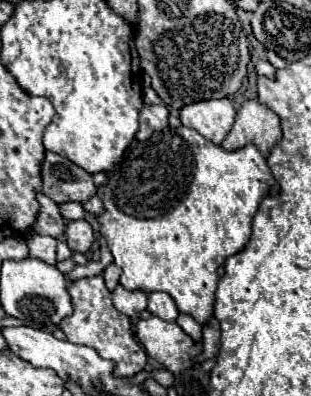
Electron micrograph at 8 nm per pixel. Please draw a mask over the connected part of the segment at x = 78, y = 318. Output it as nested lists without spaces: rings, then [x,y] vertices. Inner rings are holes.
[[[92,276],[92,278],[76,280],[74,284],[70,284],[68,292],[72,296],[74,312],[72,312],[72,316],[68,316],[60,322],[60,328],[68,336],[68,340],[74,344],[84,344],[84,346],[96,348],[102,358],[114,358],[116,370],[120,370],[120,374],[128,374],[128,376],[138,374],[144,368],[148,356],[134,338],[130,318],[114,308],[112,294],[104,286],[104,278]]]

